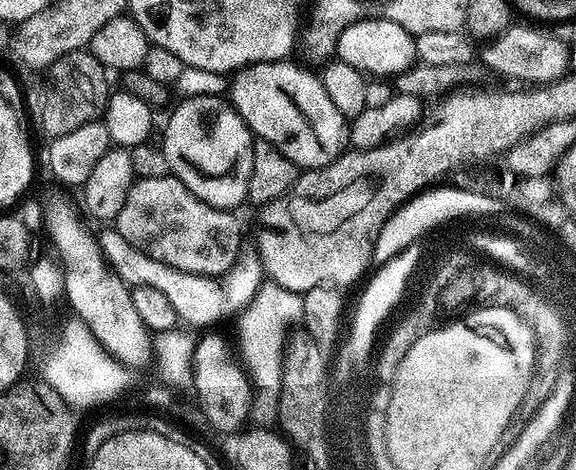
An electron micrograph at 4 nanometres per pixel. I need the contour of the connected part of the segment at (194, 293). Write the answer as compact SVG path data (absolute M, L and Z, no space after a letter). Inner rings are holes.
M112 226L101 227L98 239L100 249L106 258L106 262L112 267L112 271L118 273L129 287L148 285L156 287L166 295L176 312L177 319L181 323L188 323L196 328L204 328L222 321L233 314L243 311L245 305L252 300L264 282L264 268L261 266L261 258L257 252L257 246L253 239L241 239L238 257L226 273L221 276L202 275L199 272L180 271L176 267L146 255L138 250L132 243L122 237L120 231Z

